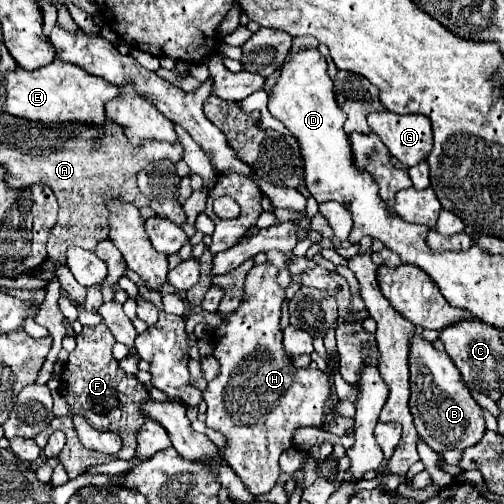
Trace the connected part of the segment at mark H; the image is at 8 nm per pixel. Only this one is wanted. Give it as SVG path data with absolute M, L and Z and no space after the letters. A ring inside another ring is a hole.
M264 262L264 266L254 266L246 276L244 298L238 310L226 316L220 314L222 324L212 332L212 344L214 344L212 356L218 360L220 372L212 382L208 382L206 390L202 392L202 398L208 406L206 426L222 432L230 442L234 442L226 446L222 456L254 496L270 492L274 488L280 474L278 458L284 450L292 448L294 430L298 426L322 426L324 404L328 402L330 396L330 384L326 374L312 368L294 368L292 358L286 356L284 352L280 306L286 300L286 292L284 288L280 288L276 276L278 268L272 266L270 262Z

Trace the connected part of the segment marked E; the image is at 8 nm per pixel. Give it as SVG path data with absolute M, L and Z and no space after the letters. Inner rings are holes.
M52 60L52 64L38 68L38 70L24 70L16 68L6 72L4 80L6 88L6 102L4 112L34 120L34 122L92 122L102 124L106 118L104 104L118 96L118 88L108 84L102 78L90 76L76 64L64 60Z

